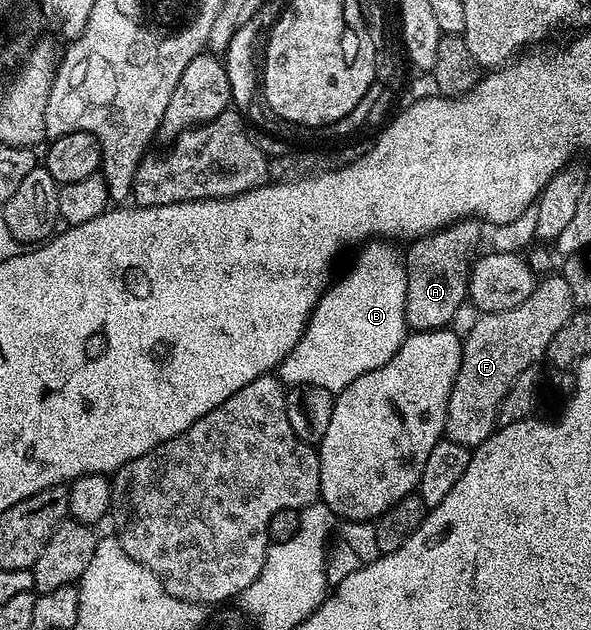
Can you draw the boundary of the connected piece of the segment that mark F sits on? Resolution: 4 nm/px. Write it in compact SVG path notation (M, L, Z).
M549 273L537 288L515 309L503 313L481 313L471 333L461 344L461 364L447 401L444 438L470 449L477 447L498 430L501 403L519 373L536 368L547 353L555 333L574 313L571 288L560 273Z

